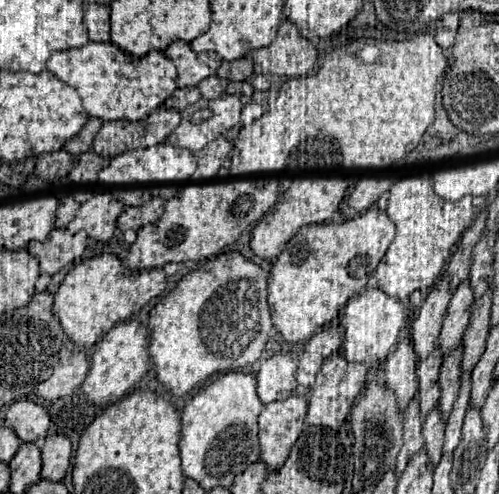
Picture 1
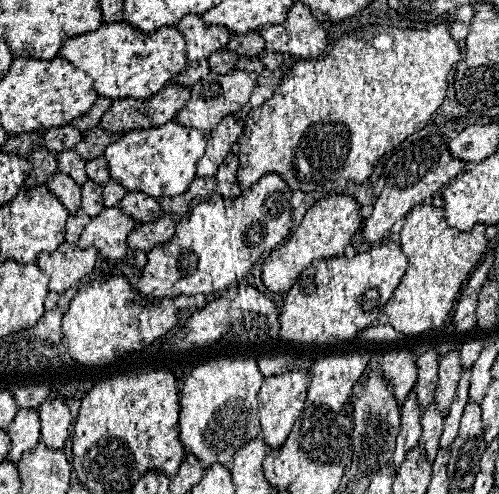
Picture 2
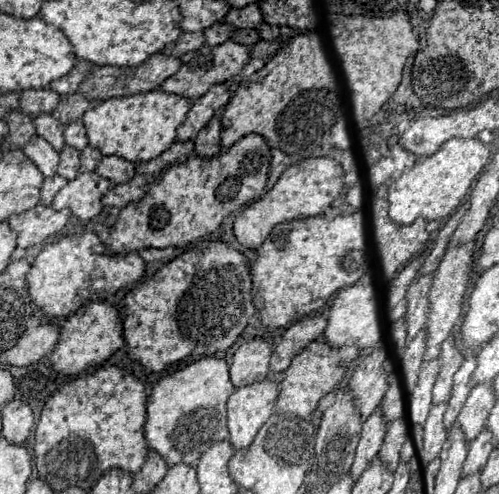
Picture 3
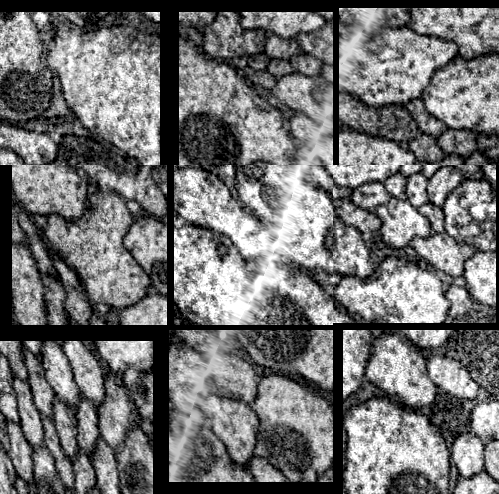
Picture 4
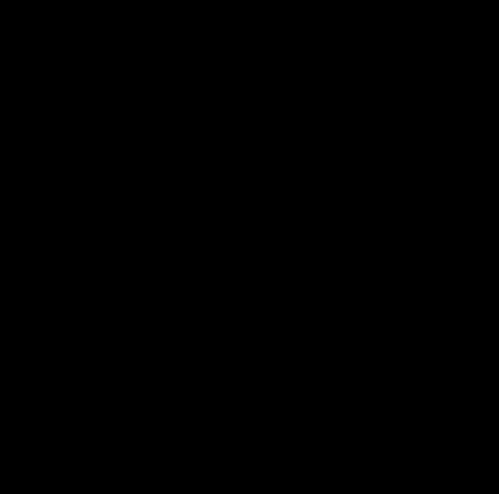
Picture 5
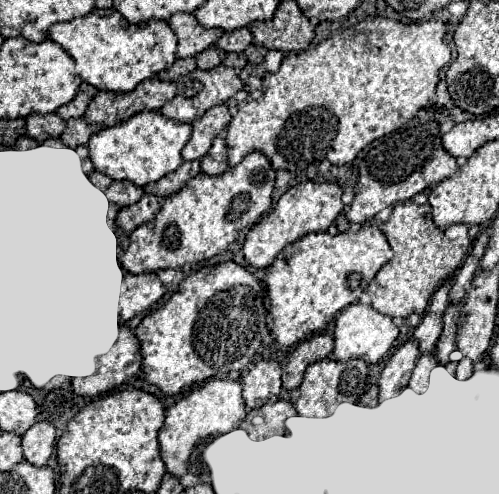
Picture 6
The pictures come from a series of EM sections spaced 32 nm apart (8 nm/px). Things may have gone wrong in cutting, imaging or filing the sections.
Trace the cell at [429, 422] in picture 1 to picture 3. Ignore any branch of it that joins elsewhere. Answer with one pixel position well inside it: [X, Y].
[390, 451]

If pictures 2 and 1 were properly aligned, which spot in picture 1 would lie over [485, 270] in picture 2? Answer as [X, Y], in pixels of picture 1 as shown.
[474, 233]

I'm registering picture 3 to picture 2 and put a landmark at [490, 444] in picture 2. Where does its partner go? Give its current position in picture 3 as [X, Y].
[433, 459]

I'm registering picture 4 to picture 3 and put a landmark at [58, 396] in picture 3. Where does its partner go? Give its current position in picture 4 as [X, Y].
[429, 430]

